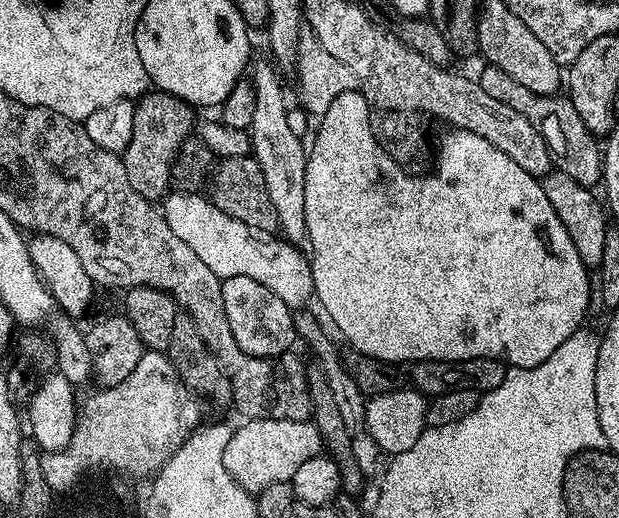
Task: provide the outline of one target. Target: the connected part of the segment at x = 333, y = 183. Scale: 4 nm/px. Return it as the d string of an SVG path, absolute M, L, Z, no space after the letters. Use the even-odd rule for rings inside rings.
M340 94L340 95L339 95L339 96L338 96L338 98L336 98L336 99L335 99L335 100L334 100L334 102L332 102L332 103L331 103L331 104L330 104L330 110L326 110L326 114L325 114L325 115L324 115L324 116L321 116L321 117L319 117L319 120L318 120L318 124L320 124L320 129L318 129L318 130L317 130L317 132L316 132L316 141L314 141L314 142L313 142L313 144L310 144L310 151L309 151L309 152L308 152L308 161L307 161L307 162L306 162L306 230L307 230L307 231L308 231L308 234L307 234L307 237L306 237L306 244L307 244L307 247L309 247L309 246L310 246L310 247L312 247L312 252L311 252L311 251L310 251L310 263L311 263L311 266L312 266L312 277L313 277L313 278L314 278L314 300L315 300L315 303L317 303L317 302L318 302L318 303L320 303L320 304L321 304L321 306L322 306L322 307L324 307L324 312L325 312L325 314L326 314L326 315L328 315L328 316L329 316L329 318L330 318L330 319L332 319L332 320L333 320L333 322L334 322L334 323L336 323L336 328L337 328L337 330L338 330L338 331L340 331L340 332L341 332L341 334L342 334L342 335L344 335L344 336L345 336L345 338L346 338L346 339L348 339L348 345L347 345L347 347L348 347L348 348L349 348L349 349L352 349L352 350L355 350L355 351L357 351L357 352L361 352L361 353L362 353L362 354L366 354L366 355L367 355L367 356L369 356L369 357L370 357L370 358L374 358L374 359L375 359L375 360L378 360L378 361L381 361L381 362L389 362L389 361L388 361L388 360L408 360L408 361L407 361L407 362L419 362L419 361L421 361L421 360L451 360L451 361L453 361L453 362L455 362L455 361L457 361L457 360L473 360L473 359L474 359L474 358L490 358L490 359L491 359L491 360L498 360L498 361L501 361L501 362L503 362L503 363L504 363L504 364L505 364L505 365L508 365L508 366L511 366L511 367L512 367L512 368L533 368L533 367L534 367L534 366L538 366L538 365L539 365L539 364L541 364L541 363L542 363L542 362L546 362L546 358L550 358L550 354L551 354L551 353L552 353L552 349L554 349L554 348L557 348L557 347L558 347L558 346L562 346L562 342L566 342L566 338L570 338L570 334L574 334L574 333L575 333L575 332L579 332L579 331L581 331L581 328L582 328L582 325L583 325L583 324L580 324L580 323L582 323L582 322L583 322L583 320L584 320L584 315L586 315L586 314L587 314L587 312L588 312L588 276L590 276L590 272L589 272L589 269L587 269L587 268L585 268L585 267L583 267L583 266L580 266L580 267L577 267L577 264L578 264L578 250L574 250L574 249L573 249L573 248L571 248L571 247L570 247L570 245L569 245L569 243L568 243L568 235L567 235L567 234L566 234L566 226L562 226L562 218L558 218L558 214L554 214L554 206L550 206L550 198L546 198L546 190L545 190L545 189L544 189L544 187L543 187L543 185L542 185L542 184L541 184L541 183L540 183L540 182L539 182L539 181L538 181L538 180L537 180L537 177L534 177L534 176L531 176L531 174L529 174L529 173L528 173L528 172L527 172L527 171L526 171L526 170L522 170L522 166L518 166L518 162L514 162L514 158L510 158L510 154L502 154L502 150L498 150L498 146L494 146L494 145L493 145L493 144L491 144L491 143L490 143L490 142L486 142L486 138L478 138L478 137L477 137L477 136L474 136L474 137L473 137L473 136L472 136L472 135L471 135L471 134L469 134L469 133L468 133L468 132L467 132L467 131L466 131L466 130L462 130L462 129L461 129L461 128L460 128L460 136L452 136L452 137L451 137L451 138L450 138L450 139L449 139L449 140L447 140L447 141L446 141L446 143L445 143L445 144L444 144L444 160L440 160L440 172L436 172L436 176L428 176L428 180L408 180L408 176L400 176L400 172L396 172L396 168L392 168L392 160L388 160L388 156L384 156L384 152L380 152L380 148L376 148L376 144L372 144L372 136L368 136L368 112L364 112L364 100L360 100L360 96L347 96L347 94ZM574 266L575 266L575 267L577 267L577 269L578 269L578 270L577 270L577 272L576 272L576 276L568 276L568 268L572 268L572 267L574 267Z

